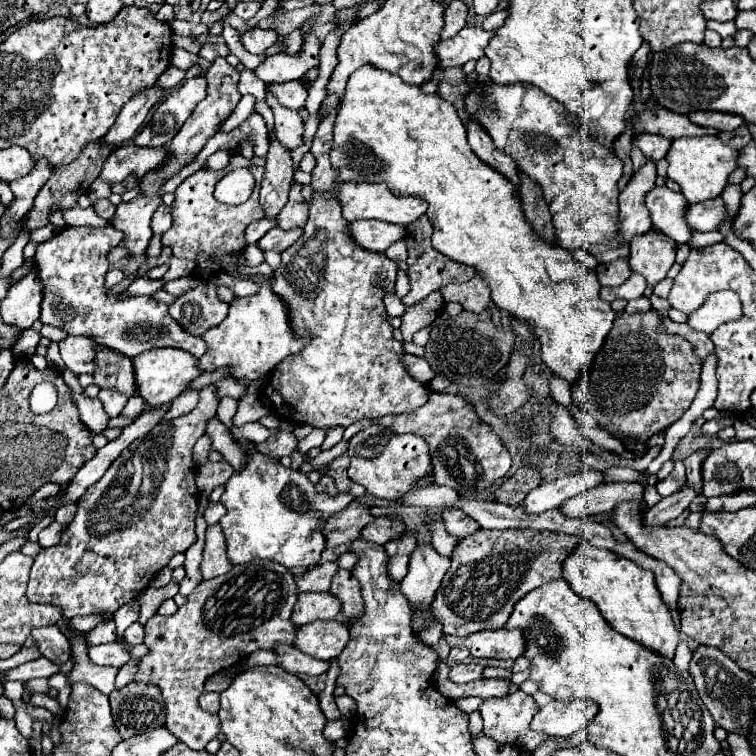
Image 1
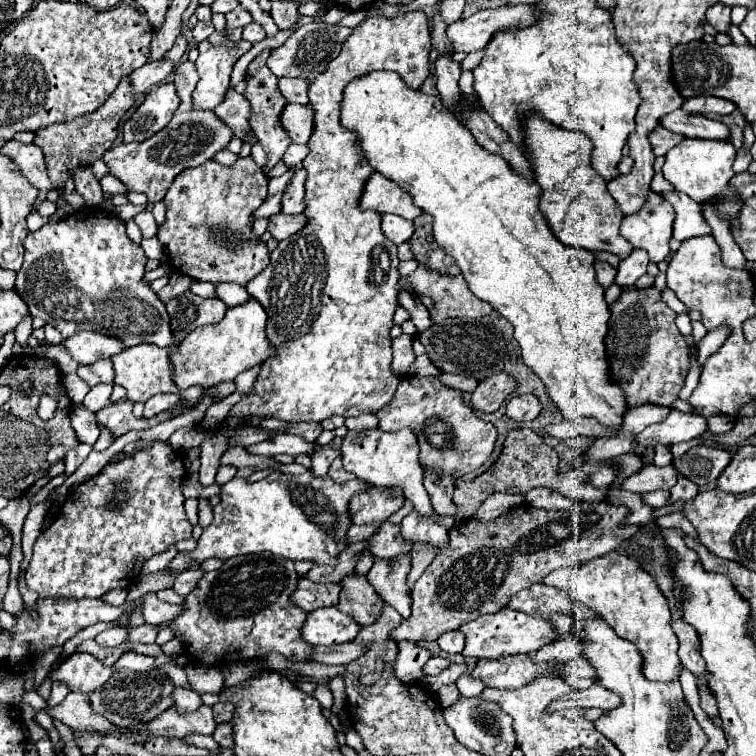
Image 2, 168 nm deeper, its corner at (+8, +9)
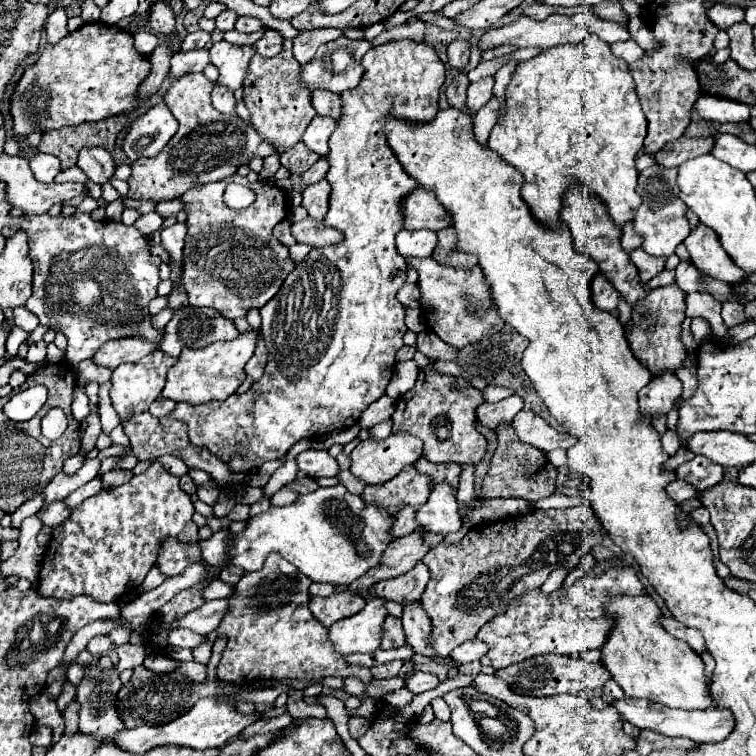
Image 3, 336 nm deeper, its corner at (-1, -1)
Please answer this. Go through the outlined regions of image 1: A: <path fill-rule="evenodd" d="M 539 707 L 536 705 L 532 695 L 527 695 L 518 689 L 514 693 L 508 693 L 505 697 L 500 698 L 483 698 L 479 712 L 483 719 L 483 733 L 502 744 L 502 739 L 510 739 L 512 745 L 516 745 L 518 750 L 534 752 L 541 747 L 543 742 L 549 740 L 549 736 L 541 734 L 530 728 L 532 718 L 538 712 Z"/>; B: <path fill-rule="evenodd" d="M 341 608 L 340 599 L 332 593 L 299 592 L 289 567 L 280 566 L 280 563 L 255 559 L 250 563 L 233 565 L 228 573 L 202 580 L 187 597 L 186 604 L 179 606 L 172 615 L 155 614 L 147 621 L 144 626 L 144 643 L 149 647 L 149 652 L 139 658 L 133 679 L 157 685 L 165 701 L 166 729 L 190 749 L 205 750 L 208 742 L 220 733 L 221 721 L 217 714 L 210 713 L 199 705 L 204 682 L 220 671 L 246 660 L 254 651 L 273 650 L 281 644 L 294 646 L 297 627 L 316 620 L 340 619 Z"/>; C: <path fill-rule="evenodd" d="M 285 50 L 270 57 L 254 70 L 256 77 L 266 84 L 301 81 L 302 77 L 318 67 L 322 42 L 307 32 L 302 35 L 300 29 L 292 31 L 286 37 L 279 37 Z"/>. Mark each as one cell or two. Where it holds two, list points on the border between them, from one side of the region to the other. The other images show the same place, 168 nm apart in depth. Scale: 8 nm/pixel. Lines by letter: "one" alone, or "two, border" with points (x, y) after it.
A: one
B: two, border (299, 592), (296, 595), (296, 602), (290, 615), (290, 619), (297, 626)
C: two, border (303, 35), (302, 45), (297, 51), (294, 53), (284, 51)

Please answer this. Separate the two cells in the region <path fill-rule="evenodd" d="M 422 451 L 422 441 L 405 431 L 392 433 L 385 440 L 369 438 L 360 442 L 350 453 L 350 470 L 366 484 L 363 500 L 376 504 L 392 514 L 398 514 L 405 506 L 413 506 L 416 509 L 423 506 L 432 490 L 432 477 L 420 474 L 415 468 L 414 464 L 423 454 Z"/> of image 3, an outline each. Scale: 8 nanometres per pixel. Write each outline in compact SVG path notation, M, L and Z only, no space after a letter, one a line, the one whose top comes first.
M398 431L392 433L385 440L378 440L369 438L358 444L356 448L350 453L351 457L351 473L355 477L363 480L366 485L380 485L388 482L390 478L401 472L402 468L414 465L415 462L423 454L423 443L417 438L405 431Z
M410 465L384 484L366 485L362 497L386 512L398 514L405 506L419 509L428 500L431 490L432 477L420 474L415 465Z

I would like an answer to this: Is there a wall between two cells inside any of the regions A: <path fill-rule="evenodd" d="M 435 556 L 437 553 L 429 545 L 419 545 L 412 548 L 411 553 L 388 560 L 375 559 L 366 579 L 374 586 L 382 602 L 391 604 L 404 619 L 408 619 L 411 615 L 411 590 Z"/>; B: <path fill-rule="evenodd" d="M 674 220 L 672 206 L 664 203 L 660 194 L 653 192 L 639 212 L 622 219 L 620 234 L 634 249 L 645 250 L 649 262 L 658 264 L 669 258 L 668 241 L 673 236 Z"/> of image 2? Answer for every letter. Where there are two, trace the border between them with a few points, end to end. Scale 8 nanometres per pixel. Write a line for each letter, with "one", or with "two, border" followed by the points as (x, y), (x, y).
A: two, border (411, 553), (410, 568), (405, 580), (410, 591)
B: one

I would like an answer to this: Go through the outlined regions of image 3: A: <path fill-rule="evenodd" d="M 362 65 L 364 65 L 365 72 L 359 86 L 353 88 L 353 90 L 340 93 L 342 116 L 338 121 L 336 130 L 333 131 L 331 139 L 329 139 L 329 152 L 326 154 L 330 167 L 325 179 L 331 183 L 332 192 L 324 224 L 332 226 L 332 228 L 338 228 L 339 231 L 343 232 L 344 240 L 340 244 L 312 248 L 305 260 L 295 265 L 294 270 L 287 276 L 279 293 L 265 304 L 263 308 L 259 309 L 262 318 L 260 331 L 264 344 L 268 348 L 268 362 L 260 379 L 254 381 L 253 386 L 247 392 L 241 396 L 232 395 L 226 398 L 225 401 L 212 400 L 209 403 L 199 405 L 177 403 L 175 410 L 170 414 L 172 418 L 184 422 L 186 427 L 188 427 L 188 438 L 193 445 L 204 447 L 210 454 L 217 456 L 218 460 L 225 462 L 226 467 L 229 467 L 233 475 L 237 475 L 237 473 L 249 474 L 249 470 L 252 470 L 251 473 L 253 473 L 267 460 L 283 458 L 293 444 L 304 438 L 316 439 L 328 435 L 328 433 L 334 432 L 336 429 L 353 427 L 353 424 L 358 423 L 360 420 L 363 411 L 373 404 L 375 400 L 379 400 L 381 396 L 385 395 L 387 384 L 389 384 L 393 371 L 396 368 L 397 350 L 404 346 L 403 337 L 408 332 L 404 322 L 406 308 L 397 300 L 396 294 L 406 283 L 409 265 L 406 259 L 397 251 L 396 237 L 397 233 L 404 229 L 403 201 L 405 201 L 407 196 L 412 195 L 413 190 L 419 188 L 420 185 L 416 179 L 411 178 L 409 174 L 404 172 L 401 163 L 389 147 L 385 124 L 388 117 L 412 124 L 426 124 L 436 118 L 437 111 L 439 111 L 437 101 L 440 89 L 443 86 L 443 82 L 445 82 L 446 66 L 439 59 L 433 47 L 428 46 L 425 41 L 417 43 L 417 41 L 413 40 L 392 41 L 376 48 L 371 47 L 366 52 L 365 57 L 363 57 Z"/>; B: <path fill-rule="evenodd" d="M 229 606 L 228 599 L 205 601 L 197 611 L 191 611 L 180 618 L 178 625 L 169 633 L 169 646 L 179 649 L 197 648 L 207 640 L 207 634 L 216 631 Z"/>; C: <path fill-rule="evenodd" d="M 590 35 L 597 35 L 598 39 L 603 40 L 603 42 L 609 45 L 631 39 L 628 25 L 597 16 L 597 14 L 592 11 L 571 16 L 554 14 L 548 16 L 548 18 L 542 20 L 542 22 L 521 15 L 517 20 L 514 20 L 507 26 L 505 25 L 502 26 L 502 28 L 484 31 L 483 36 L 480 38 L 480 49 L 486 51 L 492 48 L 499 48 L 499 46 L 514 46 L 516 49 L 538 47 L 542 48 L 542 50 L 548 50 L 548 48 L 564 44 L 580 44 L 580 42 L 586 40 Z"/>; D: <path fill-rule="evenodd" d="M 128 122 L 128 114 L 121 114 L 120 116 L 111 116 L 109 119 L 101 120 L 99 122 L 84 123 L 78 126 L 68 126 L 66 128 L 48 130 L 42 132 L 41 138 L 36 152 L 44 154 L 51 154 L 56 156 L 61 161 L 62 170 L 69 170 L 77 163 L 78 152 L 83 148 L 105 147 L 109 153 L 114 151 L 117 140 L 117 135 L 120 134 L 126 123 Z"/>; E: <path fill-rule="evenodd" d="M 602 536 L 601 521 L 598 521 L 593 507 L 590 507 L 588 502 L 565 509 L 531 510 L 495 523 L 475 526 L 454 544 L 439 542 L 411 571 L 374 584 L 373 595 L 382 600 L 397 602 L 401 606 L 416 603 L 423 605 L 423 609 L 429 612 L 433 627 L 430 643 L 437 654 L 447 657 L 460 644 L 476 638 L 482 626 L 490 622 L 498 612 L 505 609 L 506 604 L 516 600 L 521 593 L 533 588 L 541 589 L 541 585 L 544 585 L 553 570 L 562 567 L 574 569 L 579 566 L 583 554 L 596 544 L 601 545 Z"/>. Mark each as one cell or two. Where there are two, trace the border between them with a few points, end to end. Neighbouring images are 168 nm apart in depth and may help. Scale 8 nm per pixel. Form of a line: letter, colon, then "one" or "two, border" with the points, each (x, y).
A: one
B: two, border (178, 625), (192, 630), (205, 635)
C: one
D: one
E: two, border (422, 561), (428, 570), (429, 577), (422, 591), (420, 603)

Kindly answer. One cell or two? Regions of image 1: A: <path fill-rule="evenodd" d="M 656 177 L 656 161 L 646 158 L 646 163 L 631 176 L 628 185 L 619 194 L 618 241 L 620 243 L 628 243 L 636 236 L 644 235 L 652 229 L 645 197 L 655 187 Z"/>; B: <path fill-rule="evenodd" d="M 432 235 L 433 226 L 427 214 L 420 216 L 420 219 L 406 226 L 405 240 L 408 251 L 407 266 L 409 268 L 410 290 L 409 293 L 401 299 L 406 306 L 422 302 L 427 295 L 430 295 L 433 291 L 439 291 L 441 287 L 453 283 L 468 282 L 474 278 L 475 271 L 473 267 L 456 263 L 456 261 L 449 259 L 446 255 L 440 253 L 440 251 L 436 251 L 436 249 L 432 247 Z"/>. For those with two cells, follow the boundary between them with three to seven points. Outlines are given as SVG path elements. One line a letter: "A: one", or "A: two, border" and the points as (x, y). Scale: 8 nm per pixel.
A: one
B: one

